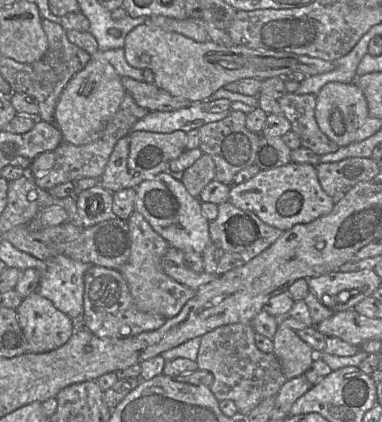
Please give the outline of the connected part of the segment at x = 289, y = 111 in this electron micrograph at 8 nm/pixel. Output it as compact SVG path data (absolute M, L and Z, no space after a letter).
M286 93L278 99L281 114L291 124L301 146L318 155L333 153L339 148L319 128L315 118L316 95Z

